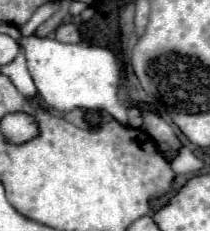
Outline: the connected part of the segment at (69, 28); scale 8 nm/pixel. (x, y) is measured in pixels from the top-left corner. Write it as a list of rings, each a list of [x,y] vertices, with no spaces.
[[[63,23],[57,27],[55,31],[57,39],[63,41],[63,43],[79,43],[81,41],[81,35],[79,35],[79,29],[73,25],[73,23]]]

